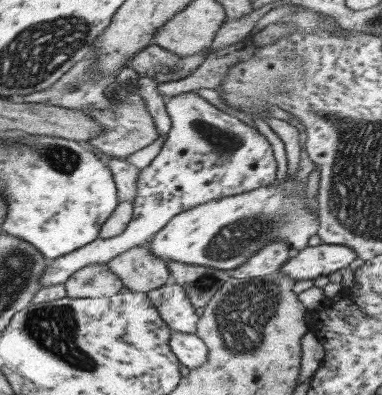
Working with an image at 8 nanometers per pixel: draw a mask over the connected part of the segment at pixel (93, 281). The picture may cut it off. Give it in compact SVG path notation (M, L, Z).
M89 264L75 272L64 283L67 297L99 298L124 291L123 281L111 272L107 264Z

